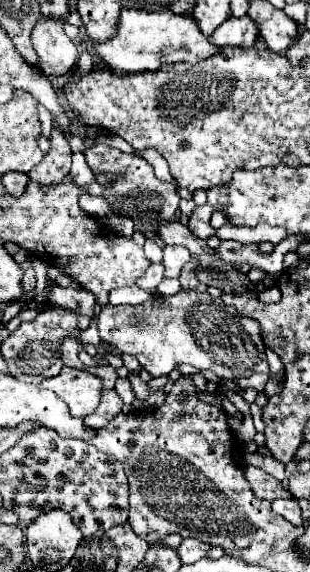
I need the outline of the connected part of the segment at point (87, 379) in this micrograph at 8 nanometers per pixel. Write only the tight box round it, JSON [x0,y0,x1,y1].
[45,367,103,417]

